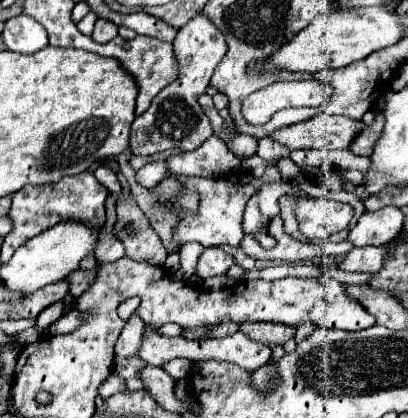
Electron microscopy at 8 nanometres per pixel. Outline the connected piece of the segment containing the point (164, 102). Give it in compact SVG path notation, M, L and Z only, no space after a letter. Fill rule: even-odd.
M197 14L193 20L189 20L179 34L173 40L173 52L179 64L179 76L173 80L157 98L153 98L149 110L135 118L131 124L131 134L129 134L129 150L135 156L151 156L169 148L181 148L181 150L197 150L211 134L211 122L201 110L197 96L205 92L209 86L209 78L215 70L215 66L221 62L225 56L227 44L223 34L203 16Z

